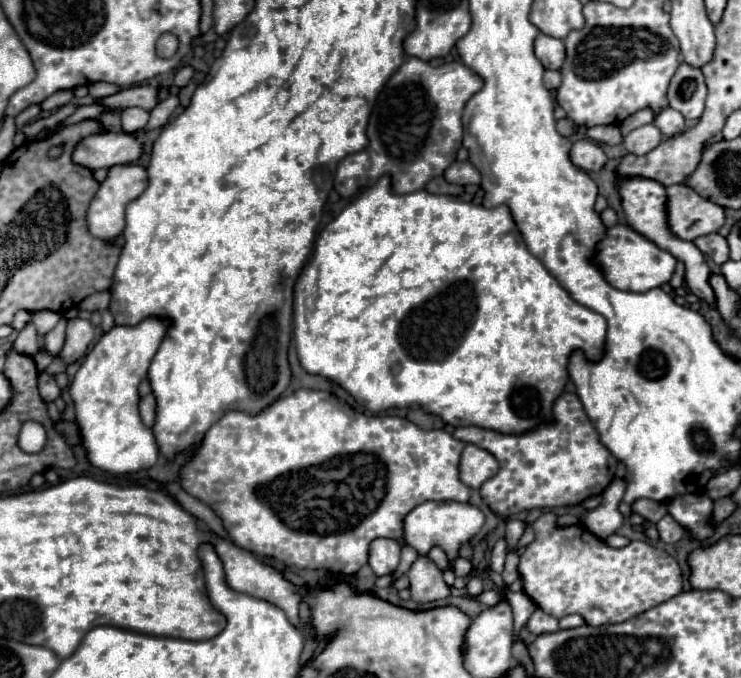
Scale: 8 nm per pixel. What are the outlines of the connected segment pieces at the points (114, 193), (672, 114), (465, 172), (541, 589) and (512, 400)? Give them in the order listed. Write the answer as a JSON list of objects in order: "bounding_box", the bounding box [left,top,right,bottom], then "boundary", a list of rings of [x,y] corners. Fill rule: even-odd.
[{"bounding_box":[87,164,147,242],"boundary":[[[137,164],[113,166],[109,170],[109,176],[101,182],[97,194],[93,196],[93,200],[89,204],[89,210],[87,210],[87,228],[89,228],[89,232],[95,238],[101,238],[101,240],[107,240],[107,242],[117,238],[125,228],[125,208],[127,208],[127,204],[131,200],[139,198],[145,188],[147,188],[145,168],[141,168]]]},{"bounding_box":[653,108,685,136],"boundary":[[[663,108],[663,112],[659,112],[653,120],[653,124],[665,134],[665,136],[675,136],[681,134],[685,130],[685,118],[675,112],[673,108]]]},{"bounding_box":[443,160,481,184],"boundary":[[[467,160],[467,162],[453,162],[447,170],[445,170],[445,174],[443,174],[443,178],[449,182],[449,184],[479,184],[481,182],[481,174],[479,174],[479,170]]]},{"bounding_box":[519,512,683,626],"boundary":[[[555,512],[541,514],[533,522],[533,532],[535,540],[519,558],[523,592],[555,618],[579,614],[591,626],[617,624],[667,602],[683,590],[677,560],[647,542],[631,540],[623,548],[613,548],[579,524],[559,526]]]},{"bounding_box":[293,176,607,434],"boundary":[[[383,176],[375,182],[373,188],[367,188],[361,196],[347,204],[341,214],[317,234],[313,258],[303,266],[295,282],[293,334],[297,356],[305,372],[325,376],[337,382],[365,410],[381,412],[389,408],[421,408],[423,412],[435,414],[445,424],[455,428],[475,424],[505,434],[519,434],[535,428],[551,416],[551,406],[567,384],[567,360],[573,350],[581,348],[589,360],[601,358],[607,322],[601,314],[575,302],[569,292],[559,284],[559,280],[555,280],[555,276],[551,276],[549,270],[533,254],[529,254],[507,206],[497,206],[489,210],[483,206],[455,200],[447,194],[431,194],[427,190],[395,194],[391,190],[391,176]]]}]

